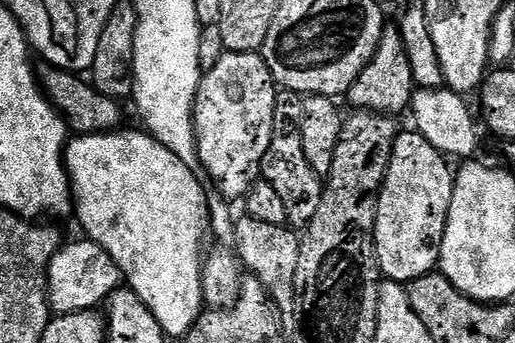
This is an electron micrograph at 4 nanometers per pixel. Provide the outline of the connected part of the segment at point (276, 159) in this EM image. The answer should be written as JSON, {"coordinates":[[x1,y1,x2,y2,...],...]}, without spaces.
{"coordinates":[[288,90,278,91,275,118,271,130,271,146,267,146,267,154,261,163,261,176,271,182,275,194,289,215,289,224,294,229,304,230,309,227,311,218,319,211,319,202,325,189,322,177,311,170,311,162,307,162,307,153,303,151,303,134,301,119,305,116,305,106,302,97]]}

